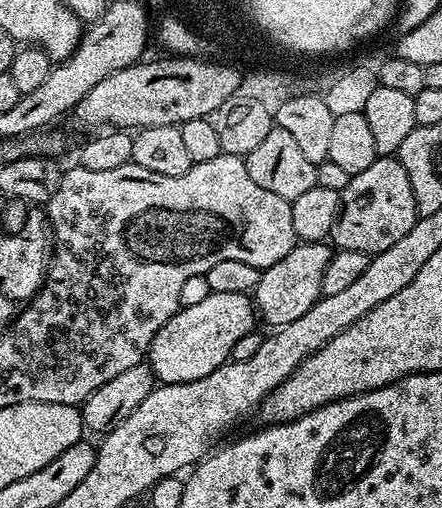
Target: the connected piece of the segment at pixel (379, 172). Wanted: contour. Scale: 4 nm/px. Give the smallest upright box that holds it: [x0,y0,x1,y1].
[330,155,417,255]

